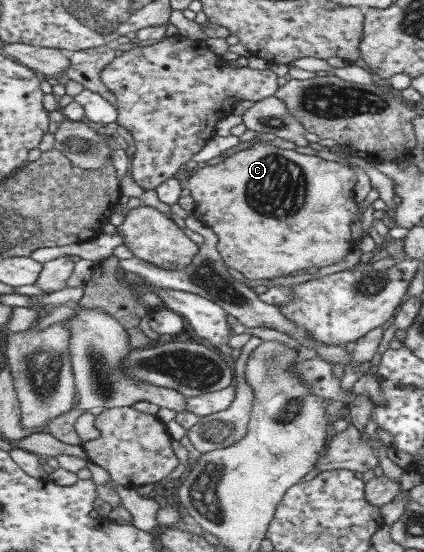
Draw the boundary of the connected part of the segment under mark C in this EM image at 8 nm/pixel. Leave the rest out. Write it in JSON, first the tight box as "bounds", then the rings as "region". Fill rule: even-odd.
{"bounds":[184,141,358,279],"region":[[[257,141],[213,166],[193,168],[184,186],[194,201],[191,214],[218,237],[216,250],[223,263],[247,279],[272,279],[309,267],[329,267],[347,255],[356,244],[349,232],[358,209],[352,192],[355,181],[349,166]]]}

